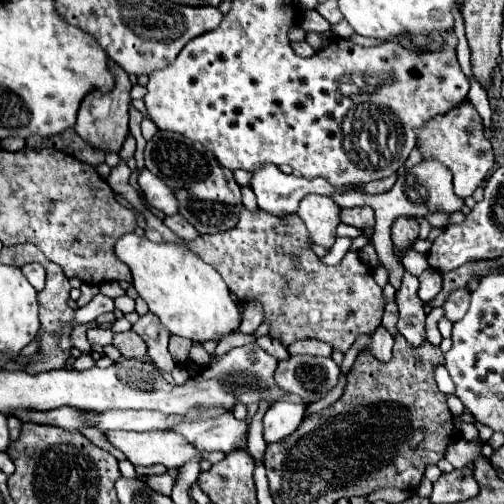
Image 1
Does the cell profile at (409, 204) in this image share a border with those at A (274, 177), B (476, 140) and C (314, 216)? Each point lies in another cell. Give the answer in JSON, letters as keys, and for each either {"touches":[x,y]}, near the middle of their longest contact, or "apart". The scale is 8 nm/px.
{"A":{"touches":[346,191]},"B":{"touches":[450,172]},"C":{"touches":[336,202]}}

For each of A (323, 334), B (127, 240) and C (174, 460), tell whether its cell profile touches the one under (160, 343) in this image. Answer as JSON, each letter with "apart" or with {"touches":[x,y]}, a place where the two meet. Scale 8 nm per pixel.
{"A":"apart","B":{"touches":[160,321]},"C":"apart"}

